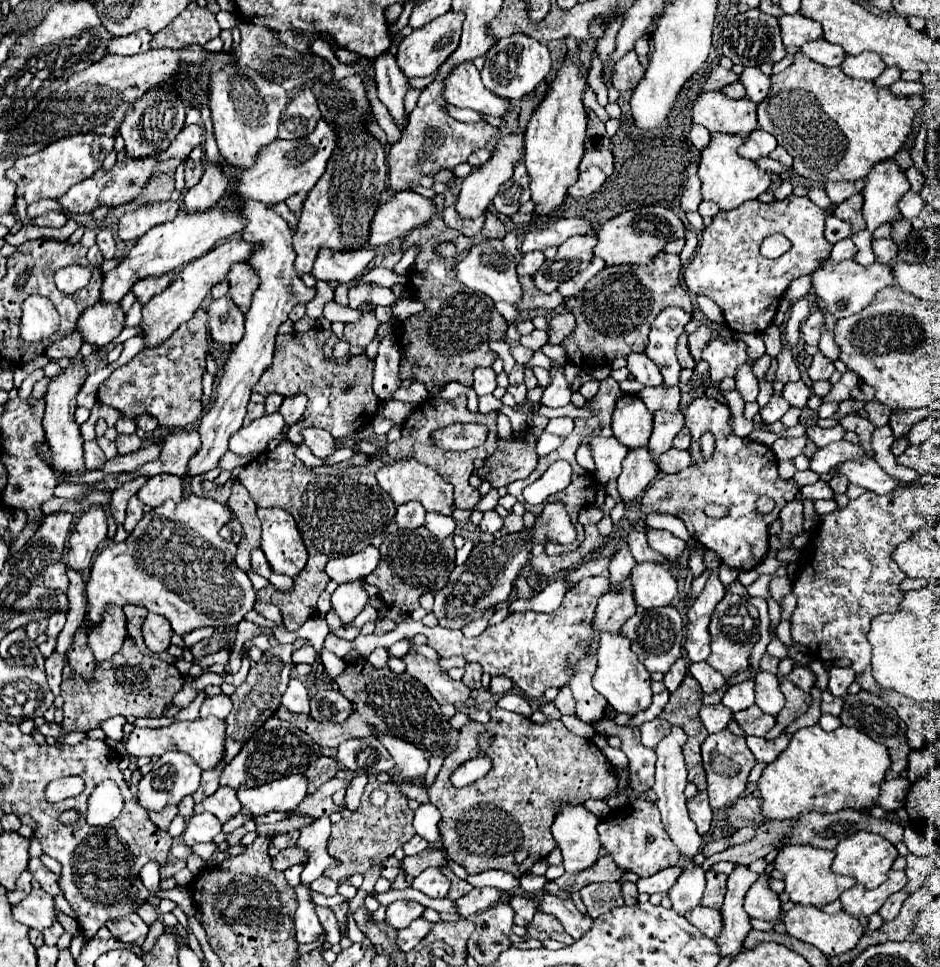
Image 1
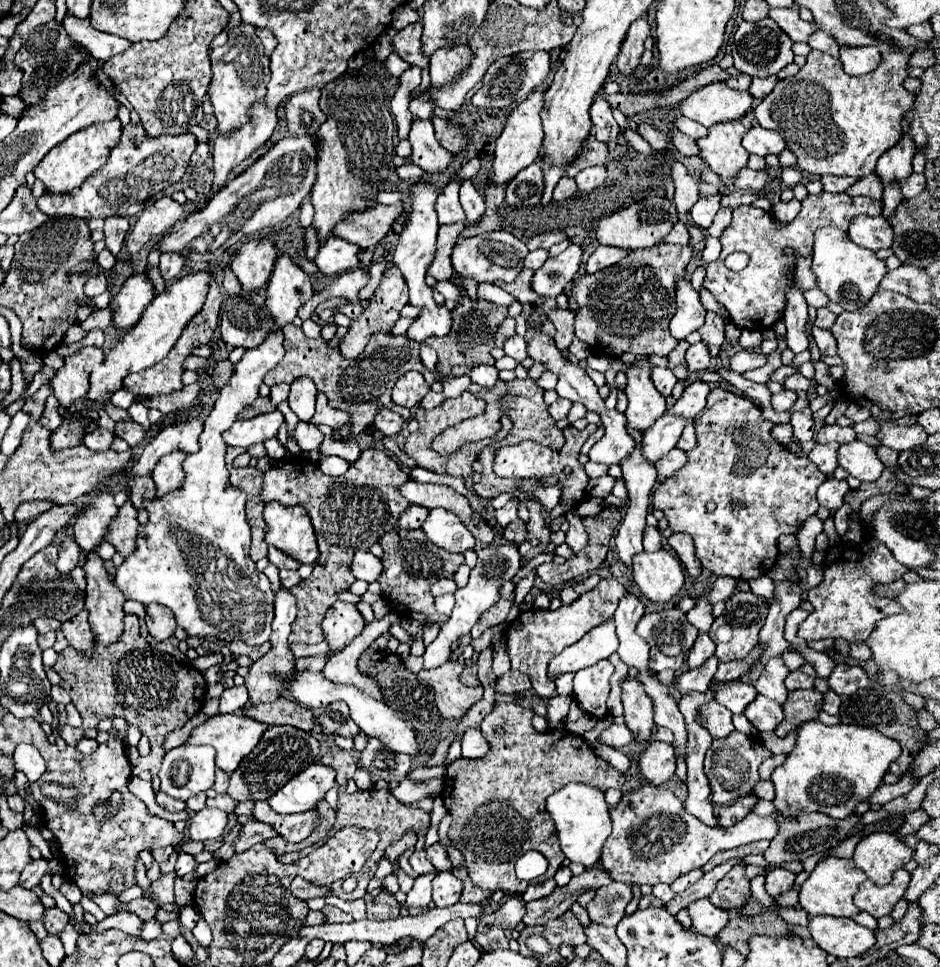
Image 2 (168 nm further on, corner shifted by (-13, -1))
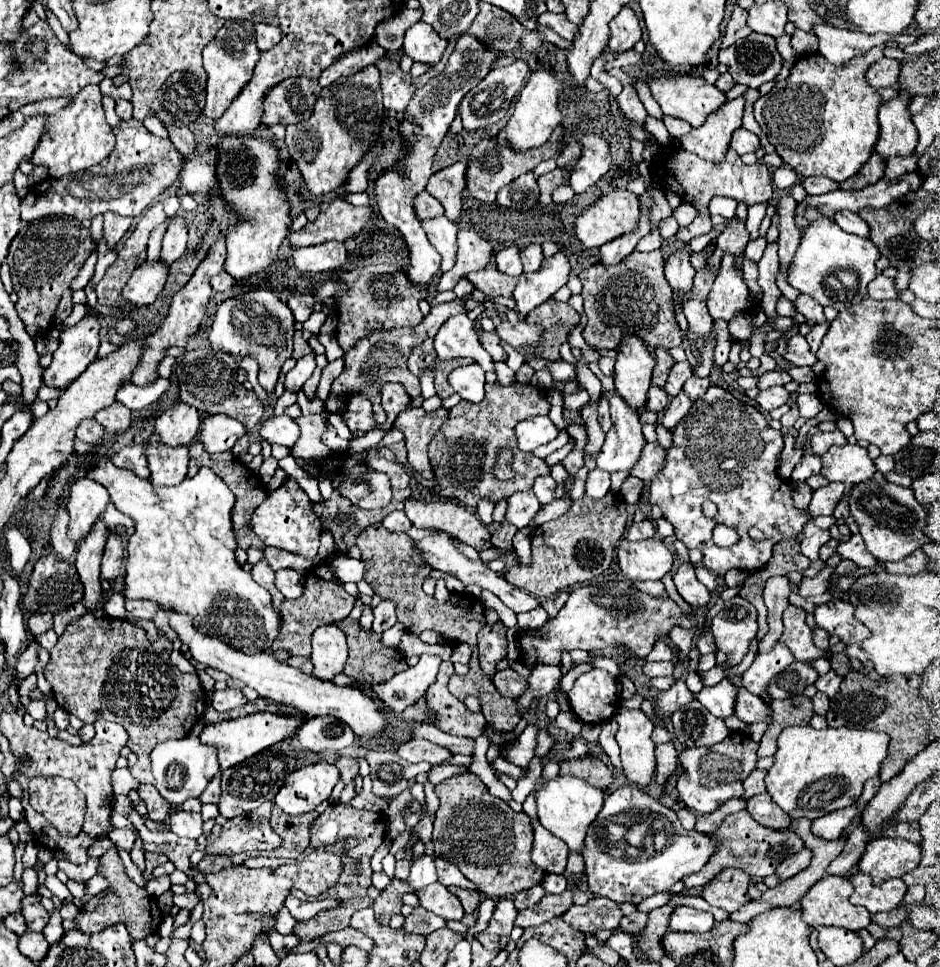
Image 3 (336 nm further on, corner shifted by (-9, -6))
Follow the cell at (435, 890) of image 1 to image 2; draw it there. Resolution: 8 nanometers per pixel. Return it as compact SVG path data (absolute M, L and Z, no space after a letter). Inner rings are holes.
M442 871L432 881L432 899L436 907L448 907L458 903L462 893L462 881L456 879L450 871Z

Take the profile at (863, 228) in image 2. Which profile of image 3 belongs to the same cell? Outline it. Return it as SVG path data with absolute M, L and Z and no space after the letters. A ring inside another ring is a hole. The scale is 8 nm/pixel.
M850 210L838 212L838 214L836 214L836 224L838 224L844 232L850 232L850 234L868 238L868 226L866 226L864 220L860 220L860 216L858 216L856 212L850 212Z

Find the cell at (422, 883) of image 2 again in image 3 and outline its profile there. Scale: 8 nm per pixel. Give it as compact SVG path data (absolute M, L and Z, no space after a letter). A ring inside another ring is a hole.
M422 854L412 858L412 866L410 866L410 876L408 882L412 886L412 890L420 890L420 886L428 886L432 882L436 882L436 866L434 866L434 854Z

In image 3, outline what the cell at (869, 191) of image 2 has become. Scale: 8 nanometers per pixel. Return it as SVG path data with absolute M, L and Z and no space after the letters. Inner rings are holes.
M872 150L870 158L866 160L866 164L858 170L858 174L854 174L852 178L840 182L840 188L844 190L862 190L864 186L872 184L872 182L878 182L882 176L884 176L884 168L886 168L886 162L884 158Z

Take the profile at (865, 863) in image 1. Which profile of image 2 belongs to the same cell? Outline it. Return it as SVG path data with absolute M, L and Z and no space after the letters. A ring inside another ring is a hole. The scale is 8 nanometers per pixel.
M876 831L858 843L854 851L854 865L868 875L876 885L888 885L894 877L894 871L904 867L912 859L914 851L906 847L894 833Z

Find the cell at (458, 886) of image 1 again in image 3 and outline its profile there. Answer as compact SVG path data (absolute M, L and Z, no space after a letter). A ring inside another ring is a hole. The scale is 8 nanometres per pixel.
M460 888L460 890L450 890L454 896L458 896L458 900L462 902L462 908L464 908L464 912L466 914L472 914L472 912L476 912L476 908L480 906L480 894L476 894L476 892L470 892L470 890L464 890L464 888Z

